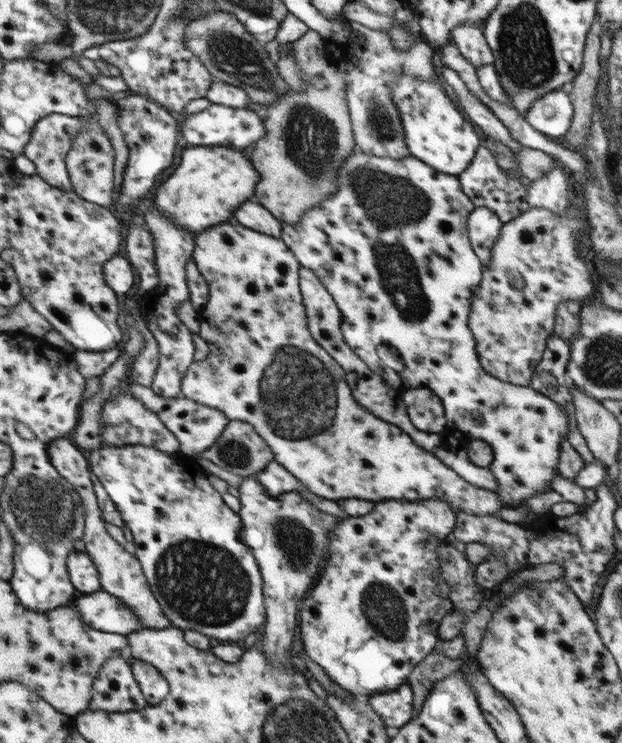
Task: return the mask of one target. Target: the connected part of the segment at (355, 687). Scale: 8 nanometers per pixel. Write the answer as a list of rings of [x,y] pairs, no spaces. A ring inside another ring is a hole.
[[[431,498],[416,501],[388,499],[387,501],[377,502],[372,507],[372,511],[364,516],[351,516],[336,521],[335,532],[331,533],[331,552],[328,553],[328,565],[324,567],[324,573],[320,574],[320,578],[316,581],[316,588],[308,595],[300,613],[300,640],[306,655],[316,664],[319,664],[332,681],[350,693],[370,698],[372,695],[387,693],[399,688],[400,684],[404,684],[404,680],[408,678],[408,674],[412,672],[412,668],[418,662],[422,662],[424,656],[430,654],[430,650],[438,642],[440,621],[454,609],[450,597],[448,597],[450,587],[448,587],[448,583],[442,575],[436,548],[448,538],[450,532],[454,532],[457,520],[458,513],[452,509],[450,503],[444,501],[444,499]]]

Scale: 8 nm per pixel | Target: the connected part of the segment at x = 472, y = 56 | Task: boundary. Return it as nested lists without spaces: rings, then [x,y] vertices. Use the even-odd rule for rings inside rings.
[[[466,23],[452,29],[451,37],[462,56],[476,69],[482,65],[493,64],[496,60],[494,51],[483,34],[483,27],[478,23]]]

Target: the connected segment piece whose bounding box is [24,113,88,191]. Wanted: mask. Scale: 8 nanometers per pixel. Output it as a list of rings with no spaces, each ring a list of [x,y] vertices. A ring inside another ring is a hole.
[[[54,113],[40,120],[39,125],[35,127],[35,133],[24,150],[24,154],[36,162],[38,166],[38,175],[45,178],[50,184],[62,188],[62,190],[75,190],[72,180],[69,179],[67,170],[67,158],[72,149],[71,143],[76,140],[78,133],[87,128],[88,120],[82,117],[71,117],[67,114]]]

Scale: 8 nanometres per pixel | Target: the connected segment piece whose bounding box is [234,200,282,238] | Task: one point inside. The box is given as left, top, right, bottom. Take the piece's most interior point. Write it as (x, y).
(255, 215)

